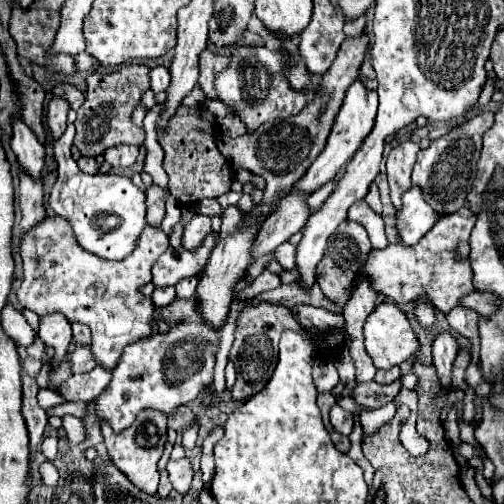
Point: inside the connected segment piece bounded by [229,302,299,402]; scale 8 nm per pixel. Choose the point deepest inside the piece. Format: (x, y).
(258, 328)

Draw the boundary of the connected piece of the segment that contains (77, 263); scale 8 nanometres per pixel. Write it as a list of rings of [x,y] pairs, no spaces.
[[[47,216],[21,236],[23,282],[17,290],[21,306],[37,312],[63,312],[71,322],[83,322],[93,334],[93,356],[97,364],[113,370],[127,344],[149,338],[153,328],[153,302],[141,294],[141,286],[151,282],[151,268],[169,248],[169,240],[161,228],[147,226],[141,232],[137,248],[125,260],[109,262],[85,252],[65,218]]]

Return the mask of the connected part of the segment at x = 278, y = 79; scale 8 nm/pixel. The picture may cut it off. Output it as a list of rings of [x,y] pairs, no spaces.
[[[237,46],[229,56],[229,68],[217,74],[215,80],[217,100],[227,104],[235,116],[239,116],[247,128],[247,134],[255,132],[261,124],[275,118],[289,118],[303,110],[307,104],[307,94],[289,88],[283,74],[281,52],[269,50],[265,46]]]

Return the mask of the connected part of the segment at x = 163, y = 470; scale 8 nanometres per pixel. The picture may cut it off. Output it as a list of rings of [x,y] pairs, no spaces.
[[[167,442],[167,444],[165,444],[165,452],[163,452],[163,456],[161,456],[161,460],[159,460],[158,462],[160,483],[157,494],[161,496],[161,498],[167,498],[169,490],[171,490],[171,483],[169,481],[169,478],[167,478],[167,468],[166,468],[169,456],[171,456],[171,450],[173,450],[173,444],[171,444],[171,442]]]

